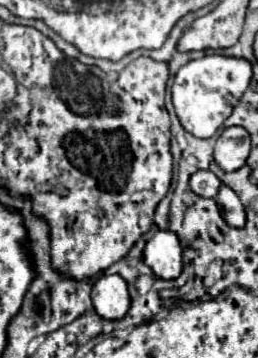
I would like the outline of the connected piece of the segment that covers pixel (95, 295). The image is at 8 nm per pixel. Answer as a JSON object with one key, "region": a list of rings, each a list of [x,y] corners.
{"region":[[[102,275],[92,287],[92,303],[100,317],[122,319],[130,309],[128,283],[120,275]]]}

